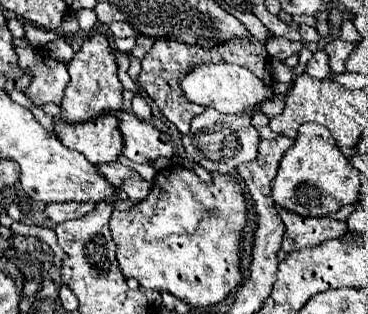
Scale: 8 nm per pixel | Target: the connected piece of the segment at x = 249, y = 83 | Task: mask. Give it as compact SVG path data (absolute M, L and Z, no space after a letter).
M199 63L199 65L193 65L187 71L187 75L181 77L179 87L191 103L197 103L203 107L213 107L221 113L253 113L253 111L259 111L261 103L265 103L267 97L271 97L271 93L273 93L249 69L239 67L239 65L231 65L231 63Z

